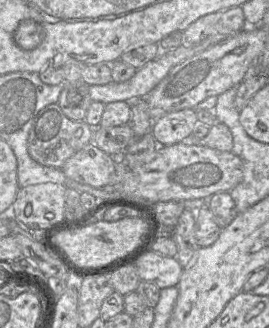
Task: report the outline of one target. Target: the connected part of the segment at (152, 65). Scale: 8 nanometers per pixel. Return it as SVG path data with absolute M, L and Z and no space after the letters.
M154 59L137 69L135 75L125 82L111 81L105 85L89 85L91 99L104 104L115 101L131 103L146 97L167 76L172 67Z

